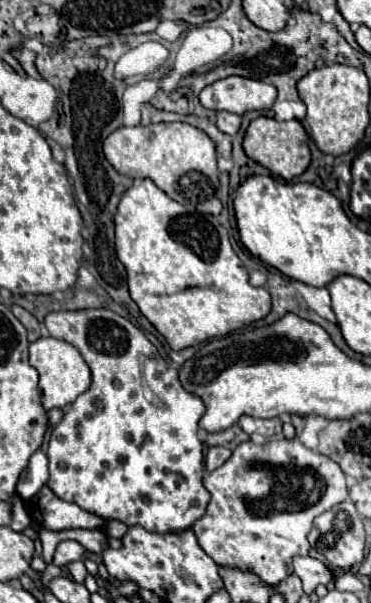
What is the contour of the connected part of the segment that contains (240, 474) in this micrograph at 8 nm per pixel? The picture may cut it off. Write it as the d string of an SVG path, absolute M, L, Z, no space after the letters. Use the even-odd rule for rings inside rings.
M298 438L268 440L266 444L240 444L224 466L204 476L204 486L210 492L210 502L206 514L192 526L198 544L218 566L252 572L266 584L278 584L290 574L294 574L292 558L308 554L310 544L306 540L306 534L316 514L322 514L324 510L330 510L332 506L348 498L346 476L340 470L340 466L332 462L328 456L306 448ZM310 472L324 482L324 490L314 504L310 504Z

